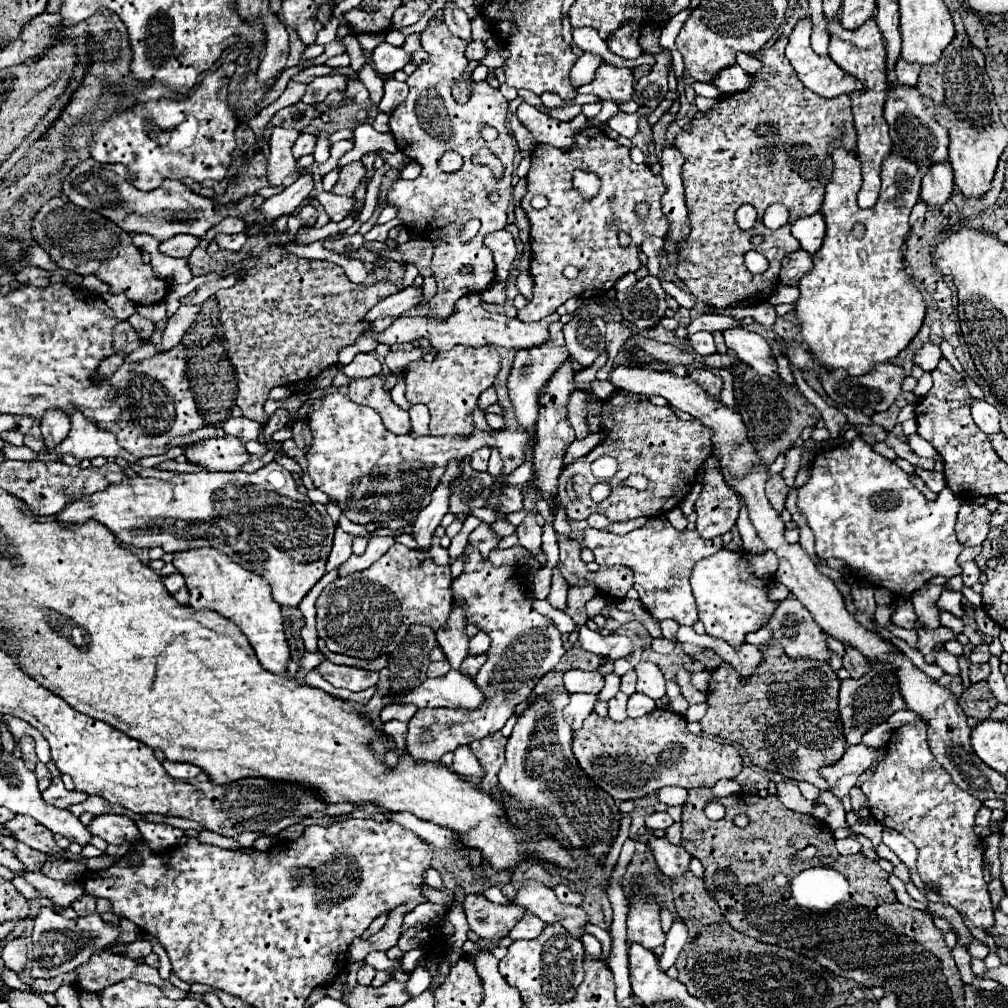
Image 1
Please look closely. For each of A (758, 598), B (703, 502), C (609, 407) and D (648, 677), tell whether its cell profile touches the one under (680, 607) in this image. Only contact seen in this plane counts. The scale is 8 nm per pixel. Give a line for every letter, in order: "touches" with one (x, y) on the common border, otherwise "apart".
A: touches (691, 586)
B: touches (705, 538)
C: touches (656, 517)
D: apart

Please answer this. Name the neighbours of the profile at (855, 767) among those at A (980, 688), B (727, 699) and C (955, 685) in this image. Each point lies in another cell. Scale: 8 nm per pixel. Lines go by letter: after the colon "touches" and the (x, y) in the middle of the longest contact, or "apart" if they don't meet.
A: apart
B: touches (826, 765)
C: apart

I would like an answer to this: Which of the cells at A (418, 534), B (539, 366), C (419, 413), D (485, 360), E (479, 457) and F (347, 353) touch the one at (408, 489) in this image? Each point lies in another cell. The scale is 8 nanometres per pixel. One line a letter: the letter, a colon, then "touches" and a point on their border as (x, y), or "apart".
A: touches (436, 487)
B: touches (528, 442)
C: touches (419, 435)
D: touches (453, 435)
E: touches (480, 447)
F: apart

